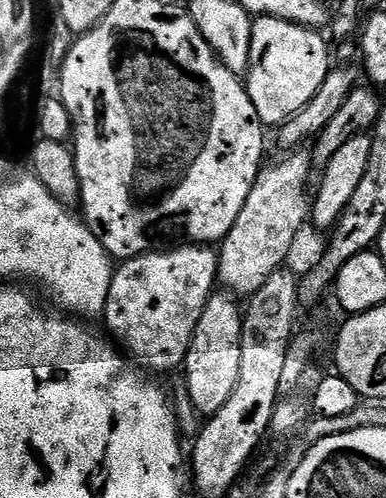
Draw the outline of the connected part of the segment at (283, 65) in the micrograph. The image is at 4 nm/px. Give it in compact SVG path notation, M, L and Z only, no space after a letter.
M259 16L252 27L252 51L250 52L250 65L244 74L244 84L248 95L252 99L252 107L260 115L263 126L281 127L292 115L296 115L306 106L308 99L320 91L320 83L330 73L330 49L326 46L327 38L317 29L308 29L304 25L297 25L279 17Z

